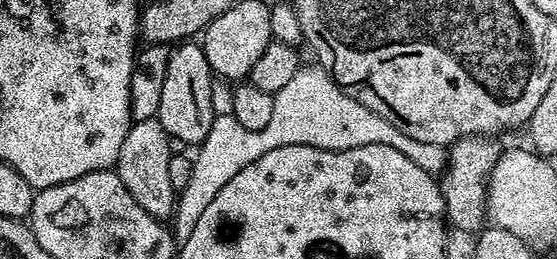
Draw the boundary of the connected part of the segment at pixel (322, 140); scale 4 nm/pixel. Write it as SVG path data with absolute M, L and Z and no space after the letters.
M304 65L293 76L293 80L281 88L281 92L274 94L273 120L269 120L265 128L250 130L237 124L230 112L216 113L209 128L209 136L205 136L205 140L194 151L189 184L185 184L185 188L177 194L173 215L173 237L176 243L189 240L189 232L193 232L193 224L197 224L201 212L205 212L213 196L217 196L217 192L221 192L221 188L225 188L225 184L229 184L229 180L241 172L241 168L249 168L253 160L261 160L261 156L265 156L265 152L273 152L273 148L305 144L313 148L344 150L361 148L361 144L389 144L397 148L397 152L409 156L417 168L423 168L433 175L442 173L448 156L444 147L405 136L405 132L401 132L401 128L393 128L385 116L377 116L377 112L365 108L365 104L342 90L322 66L310 65Z

